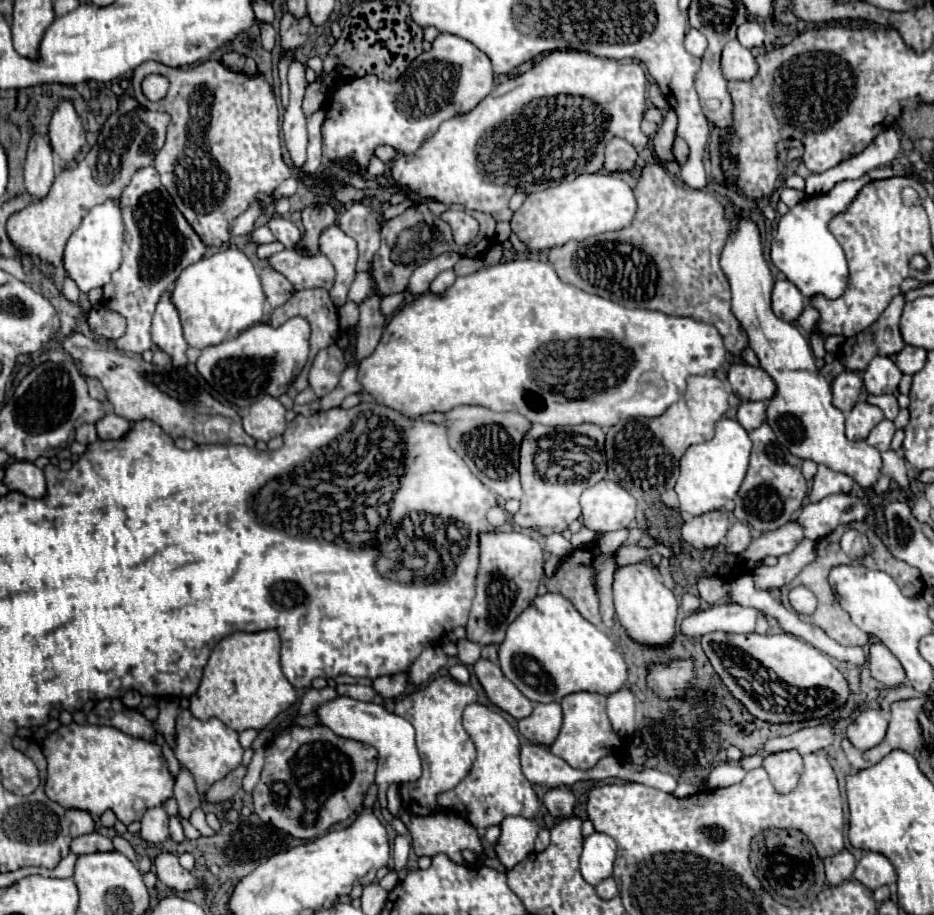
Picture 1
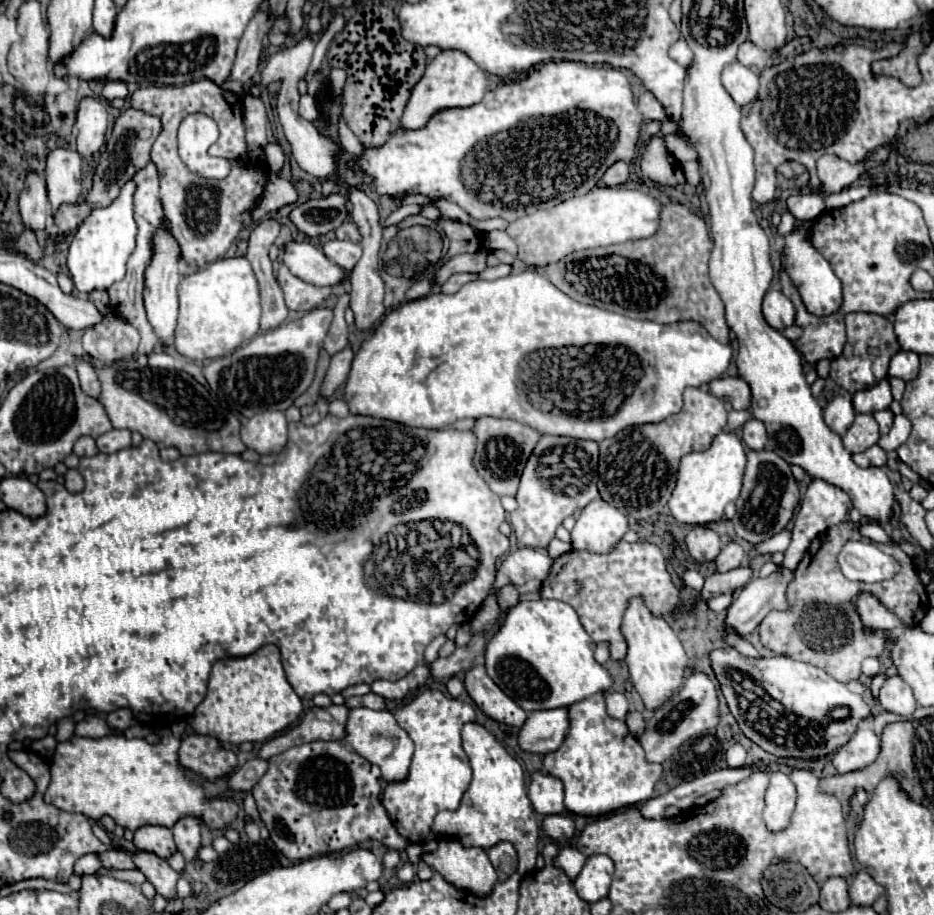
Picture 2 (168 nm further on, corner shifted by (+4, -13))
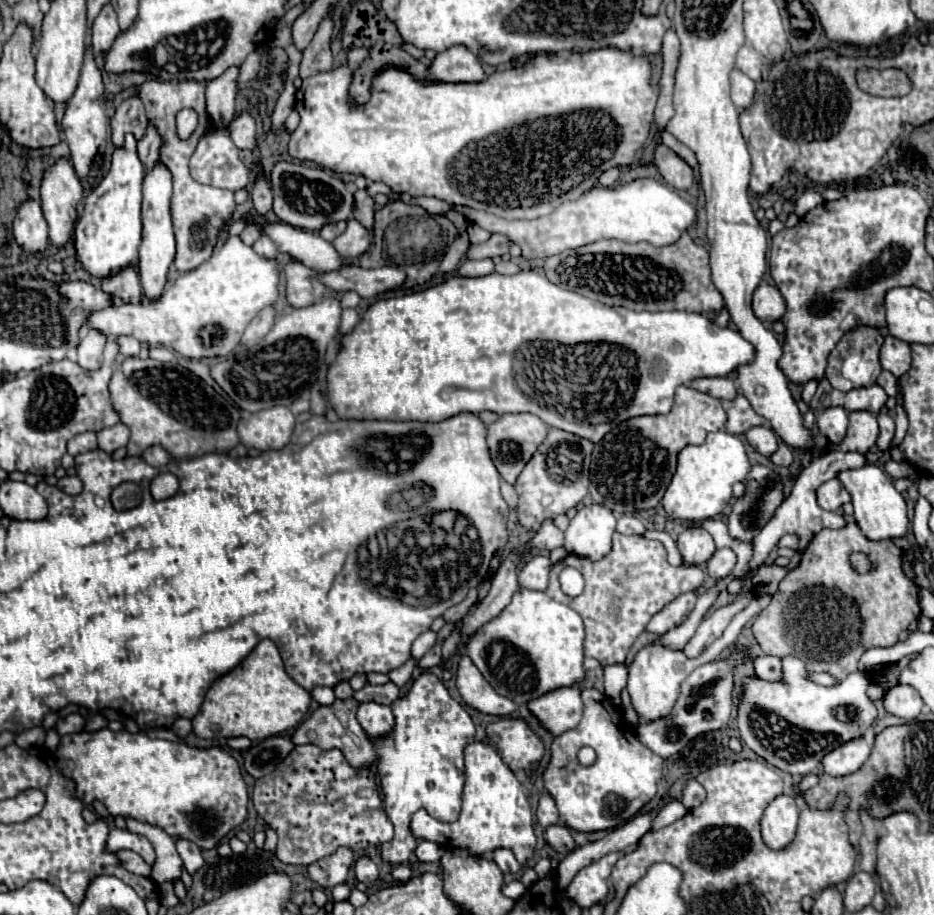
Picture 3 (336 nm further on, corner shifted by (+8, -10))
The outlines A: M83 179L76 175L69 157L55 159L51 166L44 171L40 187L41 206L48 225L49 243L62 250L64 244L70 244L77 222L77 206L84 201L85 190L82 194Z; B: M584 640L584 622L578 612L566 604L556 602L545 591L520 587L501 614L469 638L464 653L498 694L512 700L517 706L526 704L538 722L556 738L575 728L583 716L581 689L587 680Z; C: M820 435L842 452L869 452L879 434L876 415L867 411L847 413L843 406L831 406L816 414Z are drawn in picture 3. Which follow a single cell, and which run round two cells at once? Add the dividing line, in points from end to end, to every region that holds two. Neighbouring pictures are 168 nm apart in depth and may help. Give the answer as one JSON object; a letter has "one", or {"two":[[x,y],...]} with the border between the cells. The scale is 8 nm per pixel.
{"A":"one","B":{"two":[[581,686],[569,685],[564,688],[552,689],[539,697],[535,697],[526,704]]},"C":{"two":[[849,413],[847,428],[838,446]]}}

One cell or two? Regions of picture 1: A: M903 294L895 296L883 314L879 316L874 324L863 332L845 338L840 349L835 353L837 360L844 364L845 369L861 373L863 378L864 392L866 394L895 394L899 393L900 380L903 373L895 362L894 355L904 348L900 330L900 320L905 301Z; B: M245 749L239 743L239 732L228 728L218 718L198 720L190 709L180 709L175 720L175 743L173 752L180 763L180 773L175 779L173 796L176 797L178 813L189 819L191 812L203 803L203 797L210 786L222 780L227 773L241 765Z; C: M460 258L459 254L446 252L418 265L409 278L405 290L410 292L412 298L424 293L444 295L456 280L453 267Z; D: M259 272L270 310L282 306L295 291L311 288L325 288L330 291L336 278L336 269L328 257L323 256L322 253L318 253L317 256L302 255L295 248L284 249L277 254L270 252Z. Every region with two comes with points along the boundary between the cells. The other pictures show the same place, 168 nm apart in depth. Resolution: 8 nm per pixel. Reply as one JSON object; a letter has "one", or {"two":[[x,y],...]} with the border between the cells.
{"A":{"two":[[893,357],[876,355],[861,373]]},"B":{"two":[[180,769],[184,768],[191,775],[196,790],[201,795]]},"C":{"two":[[452,269],[442,271],[429,284],[429,292]]},"D":{"two":[[265,263],[281,273],[295,290]]}}

